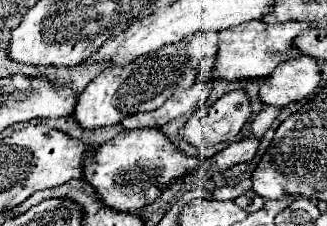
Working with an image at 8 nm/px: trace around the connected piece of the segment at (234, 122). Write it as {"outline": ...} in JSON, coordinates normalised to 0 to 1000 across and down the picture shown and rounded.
{"outline":[[[709,398],[667,434],[661,460],[612,469],[569,540],[563,575],[550,575],[550,602],[606,655],[630,655],[716,611],[758,513],[765,434],[752,398]]]}

